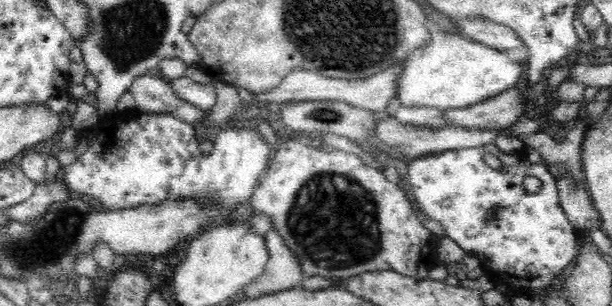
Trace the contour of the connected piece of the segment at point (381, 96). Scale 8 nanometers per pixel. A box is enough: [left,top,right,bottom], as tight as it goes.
[253,62,402,112]

